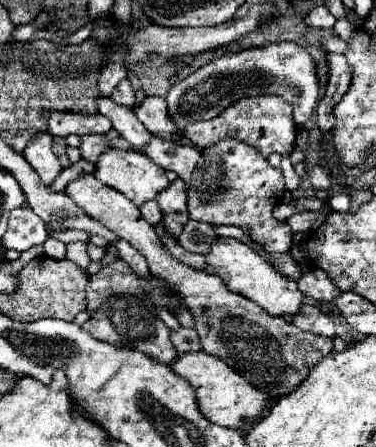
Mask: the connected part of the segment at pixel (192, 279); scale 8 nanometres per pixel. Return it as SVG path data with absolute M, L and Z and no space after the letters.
M94 173L78 175L68 183L64 193L80 209L84 209L86 215L106 225L106 229L114 231L120 239L132 243L132 247L136 247L148 259L150 271L156 277L168 281L174 291L182 295L186 307L196 319L196 333L200 335L202 351L226 361L226 365L254 383L254 387L262 389L266 395L280 397L292 393L298 383L306 379L310 369L332 351L332 337L318 337L314 333L300 331L284 317L270 317L262 307L254 305L246 297L228 291L220 277L192 269L174 259L160 243L154 227L142 219L138 207L116 189L100 183Z

